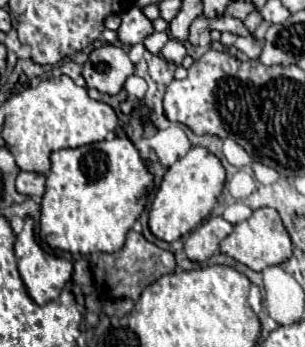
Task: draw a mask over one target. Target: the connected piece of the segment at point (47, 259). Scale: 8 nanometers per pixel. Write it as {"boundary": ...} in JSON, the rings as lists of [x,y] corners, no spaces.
{"boundary":[[[26,216],[24,228],[16,238],[16,256],[18,256],[20,276],[22,276],[26,288],[28,288],[28,292],[30,292],[30,296],[36,304],[46,304],[46,302],[58,298],[64,284],[72,278],[72,262],[44,252],[44,248],[36,242],[36,238],[34,238],[34,220],[30,216]]]}

